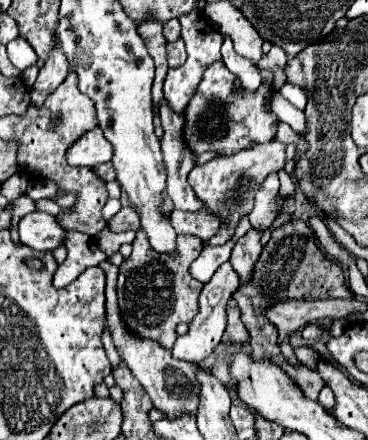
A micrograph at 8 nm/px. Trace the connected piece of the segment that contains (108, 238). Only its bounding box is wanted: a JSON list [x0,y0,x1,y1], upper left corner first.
[96,228,136,256]

